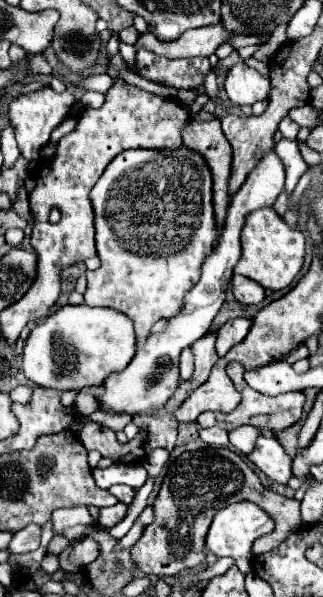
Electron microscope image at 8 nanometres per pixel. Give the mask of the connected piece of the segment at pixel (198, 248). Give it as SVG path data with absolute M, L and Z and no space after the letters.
M185 145L163 151L123 151L107 165L91 189L91 207L95 211L95 243L101 267L87 271L85 303L125 313L135 325L135 335L149 337L151 327L159 319L173 317L181 309L185 293L197 283L201 263L213 251L213 243L219 237L213 215L211 171L199 151L191 151Z

